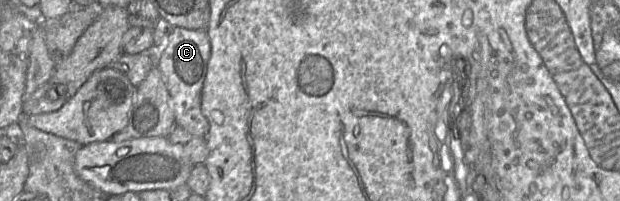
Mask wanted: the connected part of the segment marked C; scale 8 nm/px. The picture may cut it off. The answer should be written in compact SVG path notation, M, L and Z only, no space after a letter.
M174 27L160 51L156 51L155 66L160 70L168 89L176 125L194 136L206 138L209 122L201 111L201 95L211 55L210 40L205 30Z

